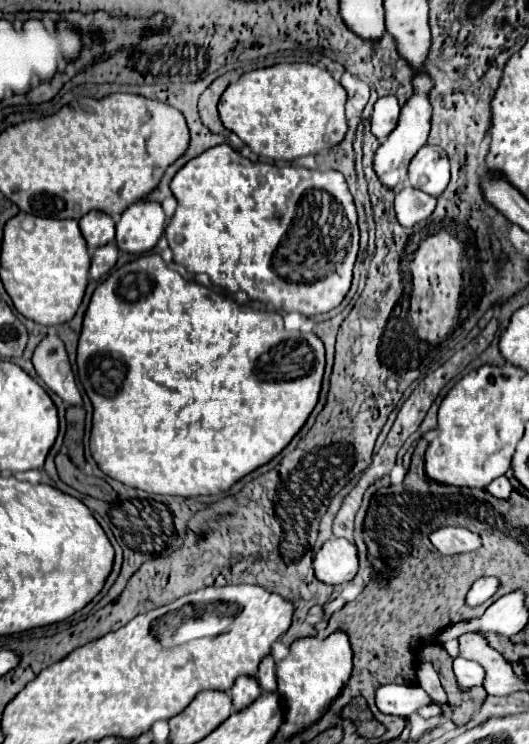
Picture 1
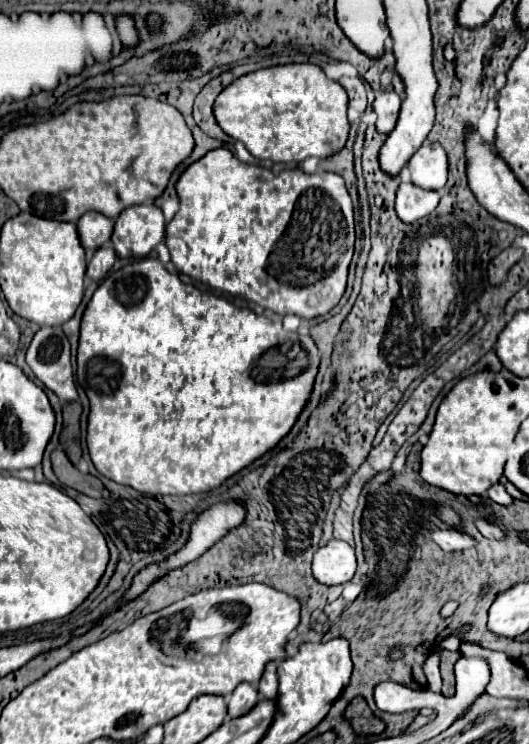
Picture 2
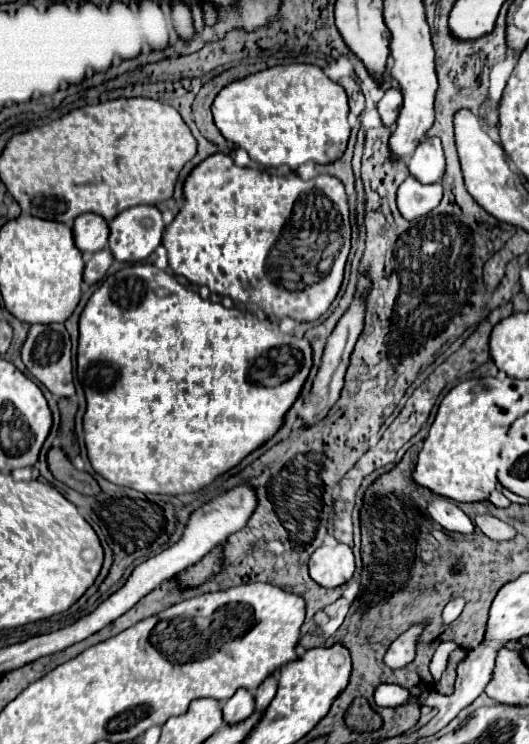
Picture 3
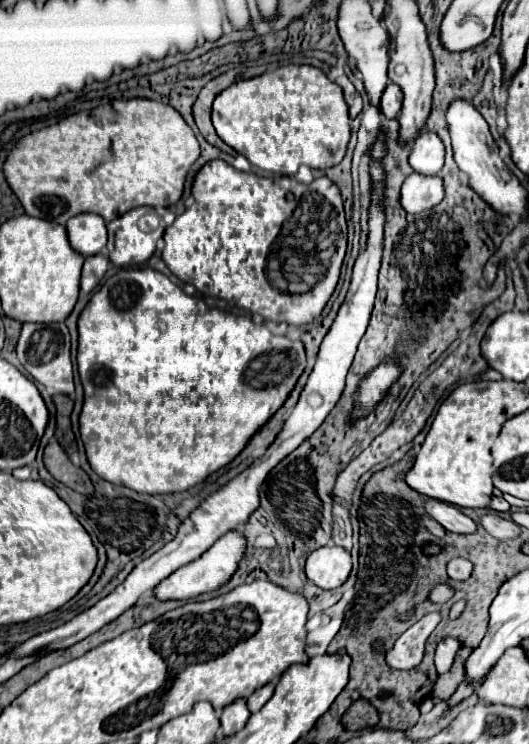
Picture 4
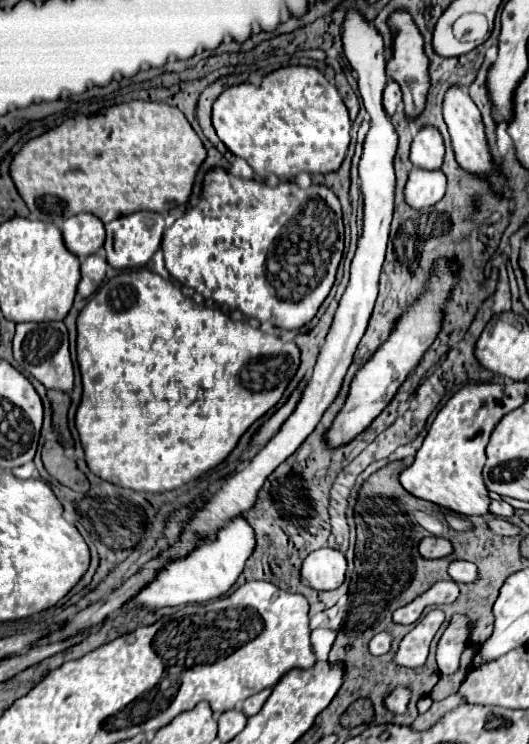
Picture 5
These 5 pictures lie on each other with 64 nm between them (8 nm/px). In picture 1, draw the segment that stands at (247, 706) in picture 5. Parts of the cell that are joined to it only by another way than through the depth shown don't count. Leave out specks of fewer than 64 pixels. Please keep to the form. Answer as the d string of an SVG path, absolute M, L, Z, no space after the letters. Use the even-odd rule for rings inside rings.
M262 660L258 666L258 674L256 674L262 690L276 690L276 672L274 672L274 660Z

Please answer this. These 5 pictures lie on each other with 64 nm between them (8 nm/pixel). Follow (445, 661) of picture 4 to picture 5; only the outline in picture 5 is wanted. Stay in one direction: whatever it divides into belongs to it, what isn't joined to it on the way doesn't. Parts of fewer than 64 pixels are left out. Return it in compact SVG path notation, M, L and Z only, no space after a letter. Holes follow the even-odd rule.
M454 614L450 628L442 634L436 650L436 662L442 674L452 674L458 668L460 654L468 646L468 630L466 630L466 616Z

